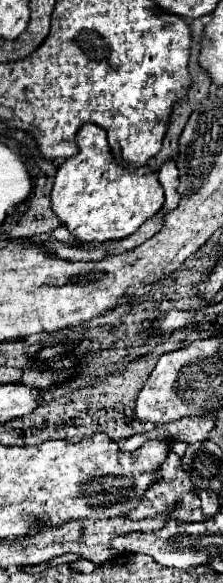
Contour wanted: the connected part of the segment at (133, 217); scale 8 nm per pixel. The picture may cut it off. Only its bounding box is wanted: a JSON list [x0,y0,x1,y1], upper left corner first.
[50,123,164,243]

